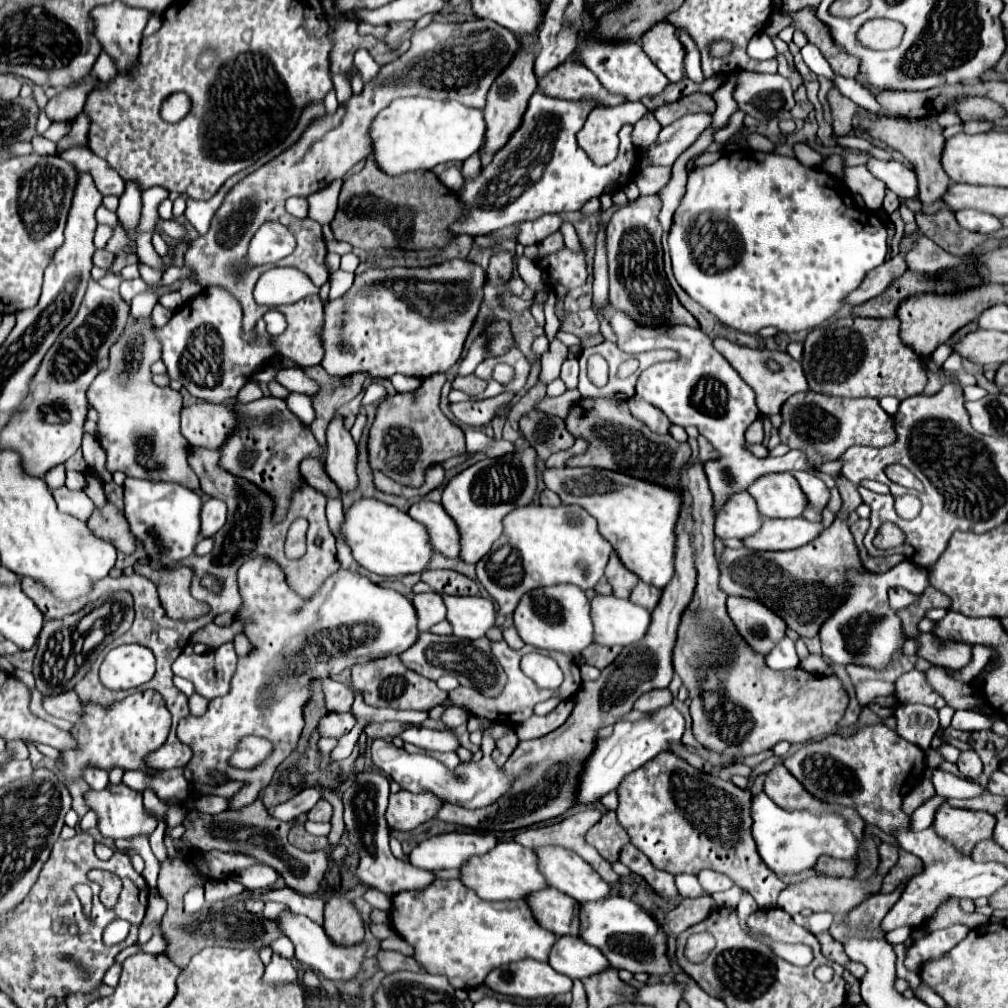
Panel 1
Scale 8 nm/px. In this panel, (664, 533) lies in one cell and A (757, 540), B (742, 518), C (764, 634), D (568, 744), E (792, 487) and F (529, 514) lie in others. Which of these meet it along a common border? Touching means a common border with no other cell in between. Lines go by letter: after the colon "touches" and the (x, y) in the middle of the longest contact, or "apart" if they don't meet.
A: apart
B: apart
C: apart
D: touches (675, 547)
E: apart
F: touches (596, 522)

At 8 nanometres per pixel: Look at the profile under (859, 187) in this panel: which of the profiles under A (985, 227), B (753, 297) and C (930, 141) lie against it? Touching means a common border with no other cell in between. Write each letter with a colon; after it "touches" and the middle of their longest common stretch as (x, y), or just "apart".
A: apart
B: touches (848, 187)
C: apart

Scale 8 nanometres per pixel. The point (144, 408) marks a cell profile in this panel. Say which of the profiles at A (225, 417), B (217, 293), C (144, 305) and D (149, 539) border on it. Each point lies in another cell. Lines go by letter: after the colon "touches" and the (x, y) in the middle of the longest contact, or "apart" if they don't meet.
A: touches (180, 428)
B: touches (158, 343)
C: touches (139, 319)
D: touches (162, 481)

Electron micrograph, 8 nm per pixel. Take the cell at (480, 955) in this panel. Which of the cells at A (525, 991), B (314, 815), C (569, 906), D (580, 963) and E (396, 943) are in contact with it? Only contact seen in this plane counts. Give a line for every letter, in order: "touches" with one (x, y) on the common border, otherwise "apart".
A: touches (513, 962)
B: apart
C: touches (537, 920)
D: touches (551, 950)
E: touches (407, 942)

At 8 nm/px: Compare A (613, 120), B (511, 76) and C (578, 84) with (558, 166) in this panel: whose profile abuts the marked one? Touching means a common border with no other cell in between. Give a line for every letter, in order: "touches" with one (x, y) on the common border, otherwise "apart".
A: touches (585, 150)
B: touches (520, 123)
C: touches (566, 99)

